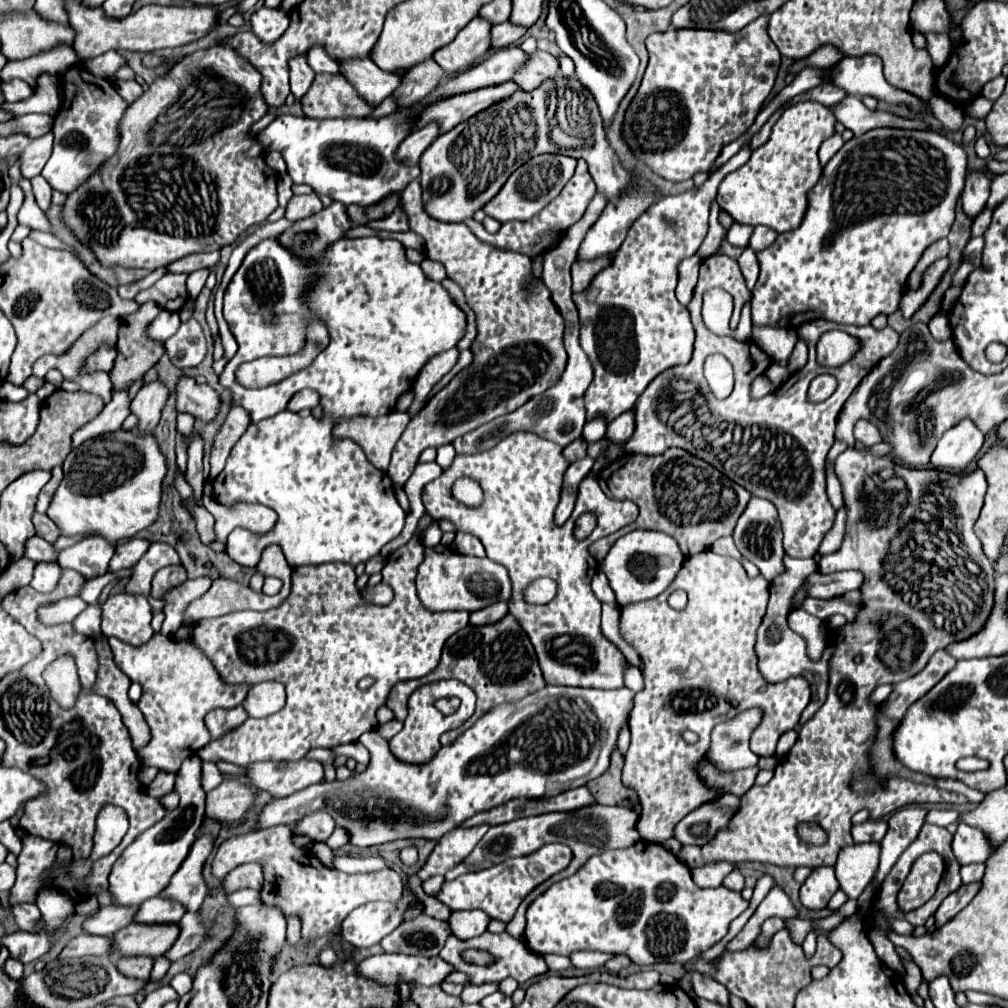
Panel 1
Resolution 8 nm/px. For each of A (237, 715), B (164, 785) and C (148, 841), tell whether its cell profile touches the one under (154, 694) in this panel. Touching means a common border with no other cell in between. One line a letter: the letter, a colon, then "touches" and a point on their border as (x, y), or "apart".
A: touches (213, 709)
B: touches (168, 771)
C: touches (183, 761)

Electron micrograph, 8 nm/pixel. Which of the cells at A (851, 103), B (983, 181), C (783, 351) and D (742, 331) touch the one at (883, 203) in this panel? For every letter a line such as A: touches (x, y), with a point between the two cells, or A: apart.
A: touches (893, 127)
B: touches (963, 187)
C: touches (775, 326)
D: touches (751, 313)

